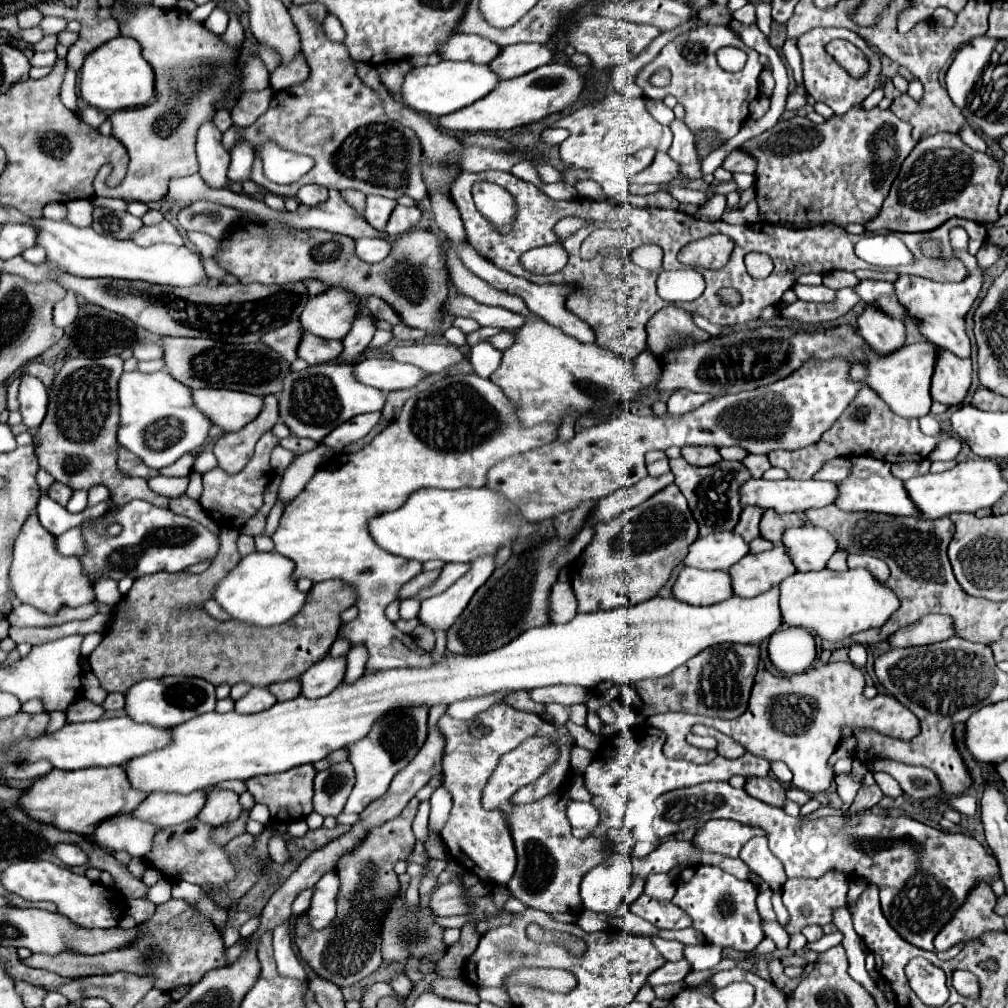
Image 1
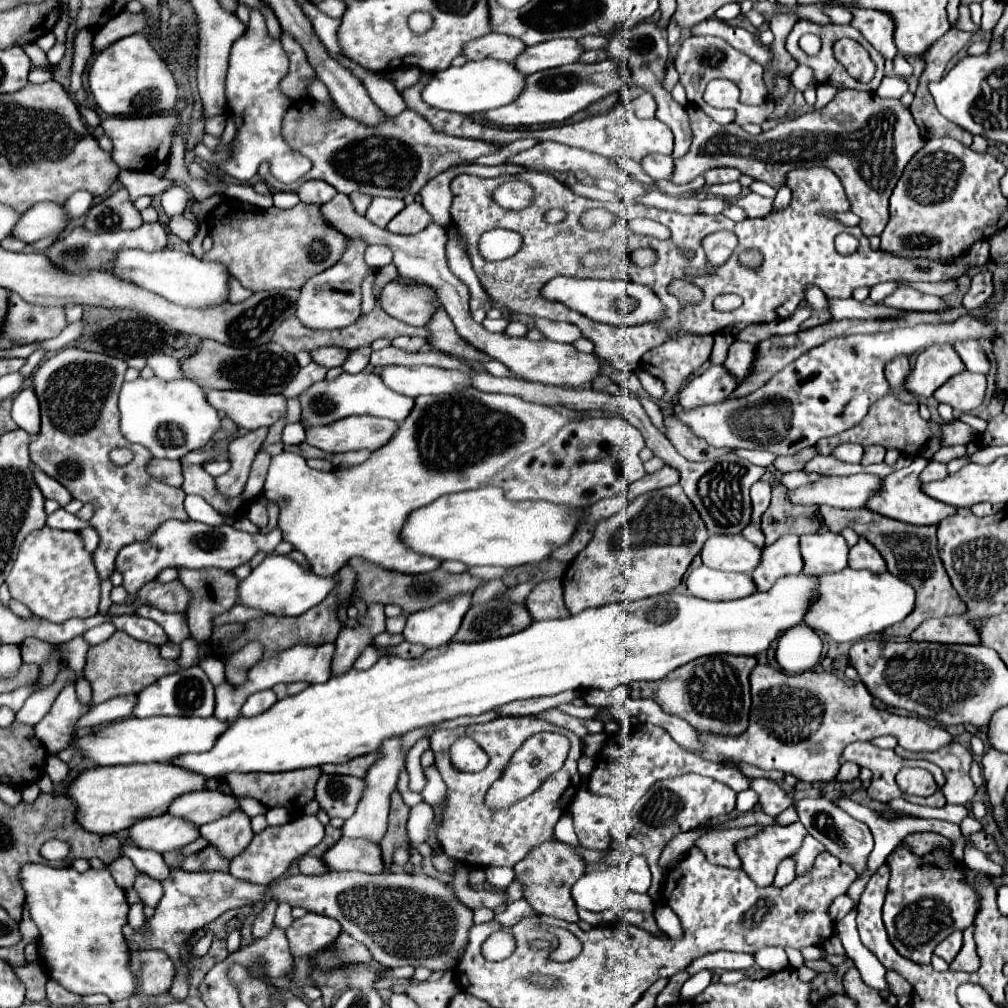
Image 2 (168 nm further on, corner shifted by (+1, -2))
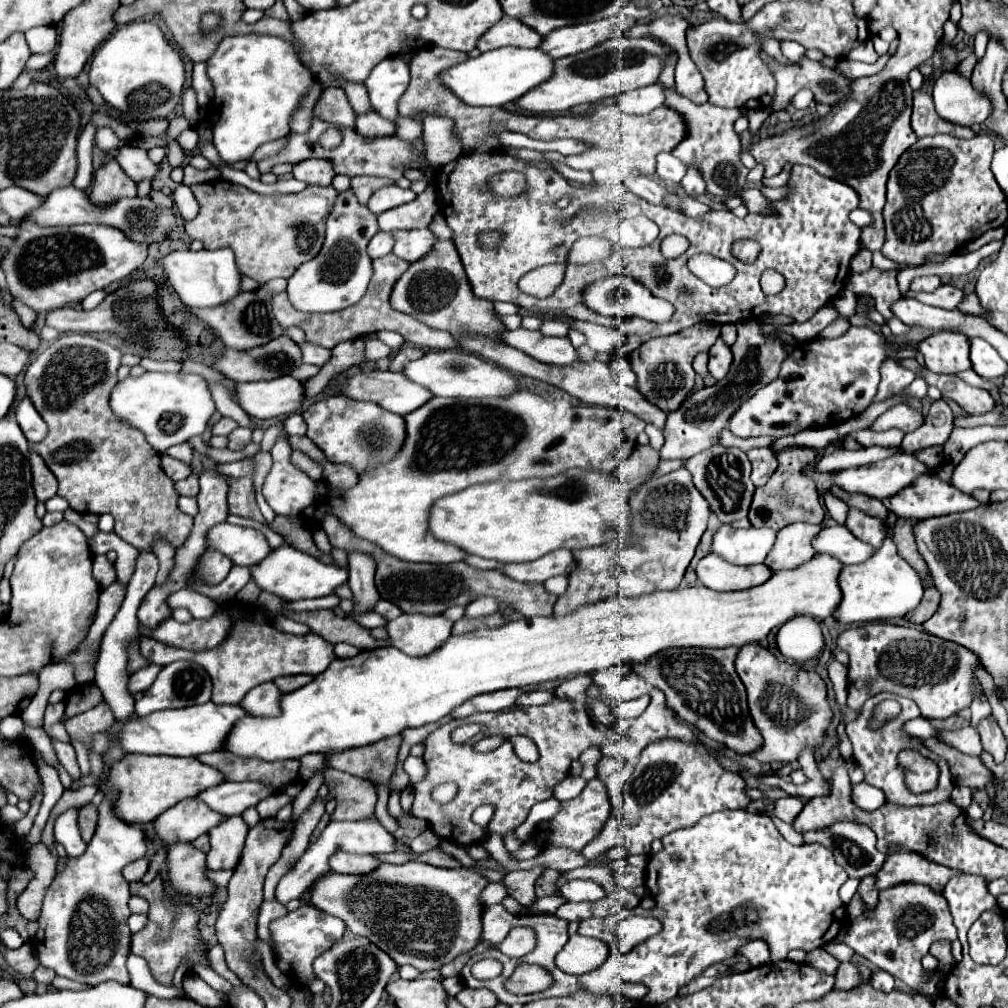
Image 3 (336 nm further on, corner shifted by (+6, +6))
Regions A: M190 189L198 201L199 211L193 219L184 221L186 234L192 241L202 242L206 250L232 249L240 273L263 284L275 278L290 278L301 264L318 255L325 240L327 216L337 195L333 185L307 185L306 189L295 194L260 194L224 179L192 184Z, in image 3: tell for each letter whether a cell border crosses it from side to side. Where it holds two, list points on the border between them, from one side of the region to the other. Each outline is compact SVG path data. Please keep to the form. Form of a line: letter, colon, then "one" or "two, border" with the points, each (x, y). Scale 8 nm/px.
A: one

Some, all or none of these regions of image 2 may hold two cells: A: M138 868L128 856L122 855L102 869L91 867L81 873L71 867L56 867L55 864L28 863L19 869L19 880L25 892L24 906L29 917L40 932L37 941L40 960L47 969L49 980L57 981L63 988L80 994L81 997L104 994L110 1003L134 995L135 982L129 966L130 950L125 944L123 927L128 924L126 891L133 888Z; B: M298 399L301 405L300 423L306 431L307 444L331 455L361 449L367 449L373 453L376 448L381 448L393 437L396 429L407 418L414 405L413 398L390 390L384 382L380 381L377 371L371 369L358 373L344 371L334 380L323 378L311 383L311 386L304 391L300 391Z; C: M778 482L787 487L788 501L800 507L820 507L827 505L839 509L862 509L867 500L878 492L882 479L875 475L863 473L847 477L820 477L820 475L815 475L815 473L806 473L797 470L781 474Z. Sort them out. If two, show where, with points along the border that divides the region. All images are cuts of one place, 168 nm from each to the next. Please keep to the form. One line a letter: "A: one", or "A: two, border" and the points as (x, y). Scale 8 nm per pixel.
A: two, border (107, 864), (107, 871), (125, 891)
B: two, border (399, 423), (387, 417), (359, 414), (342, 417), (325, 425), (311, 427), (306, 431)
C: two, border (819, 477), (809, 483), (788, 489)

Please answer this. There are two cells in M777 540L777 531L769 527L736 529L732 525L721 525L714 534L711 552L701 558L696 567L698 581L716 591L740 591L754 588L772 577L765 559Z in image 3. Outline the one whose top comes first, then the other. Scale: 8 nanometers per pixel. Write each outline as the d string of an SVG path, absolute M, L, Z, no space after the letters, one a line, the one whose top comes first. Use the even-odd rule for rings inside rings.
M724 524L713 536L711 551L736 565L763 564L776 540L773 528L736 529Z
M711 551L701 558L696 567L698 581L716 591L740 591L754 588L772 577L772 569L766 563L736 565L727 562L718 553Z

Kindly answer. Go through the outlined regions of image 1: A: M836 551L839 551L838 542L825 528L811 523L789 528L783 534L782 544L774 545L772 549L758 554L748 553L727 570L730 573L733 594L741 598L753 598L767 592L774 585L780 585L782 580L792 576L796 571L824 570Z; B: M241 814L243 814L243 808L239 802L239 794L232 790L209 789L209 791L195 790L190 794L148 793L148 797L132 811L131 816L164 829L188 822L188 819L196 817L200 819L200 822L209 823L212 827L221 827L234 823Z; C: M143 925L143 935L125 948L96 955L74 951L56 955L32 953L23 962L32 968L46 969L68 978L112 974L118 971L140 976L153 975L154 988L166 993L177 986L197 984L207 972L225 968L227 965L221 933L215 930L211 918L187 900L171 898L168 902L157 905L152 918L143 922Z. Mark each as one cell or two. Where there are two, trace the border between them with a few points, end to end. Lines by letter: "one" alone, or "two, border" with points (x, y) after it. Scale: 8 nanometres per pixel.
A: two, border (782, 543), (789, 557), (797, 570)
B: two, border (207, 791), (206, 800), (197, 817)
C: one

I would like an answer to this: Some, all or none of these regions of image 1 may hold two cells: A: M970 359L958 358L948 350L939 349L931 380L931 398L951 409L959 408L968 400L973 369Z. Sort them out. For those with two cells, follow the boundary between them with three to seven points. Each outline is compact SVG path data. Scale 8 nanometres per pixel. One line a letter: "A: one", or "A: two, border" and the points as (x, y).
A: one

